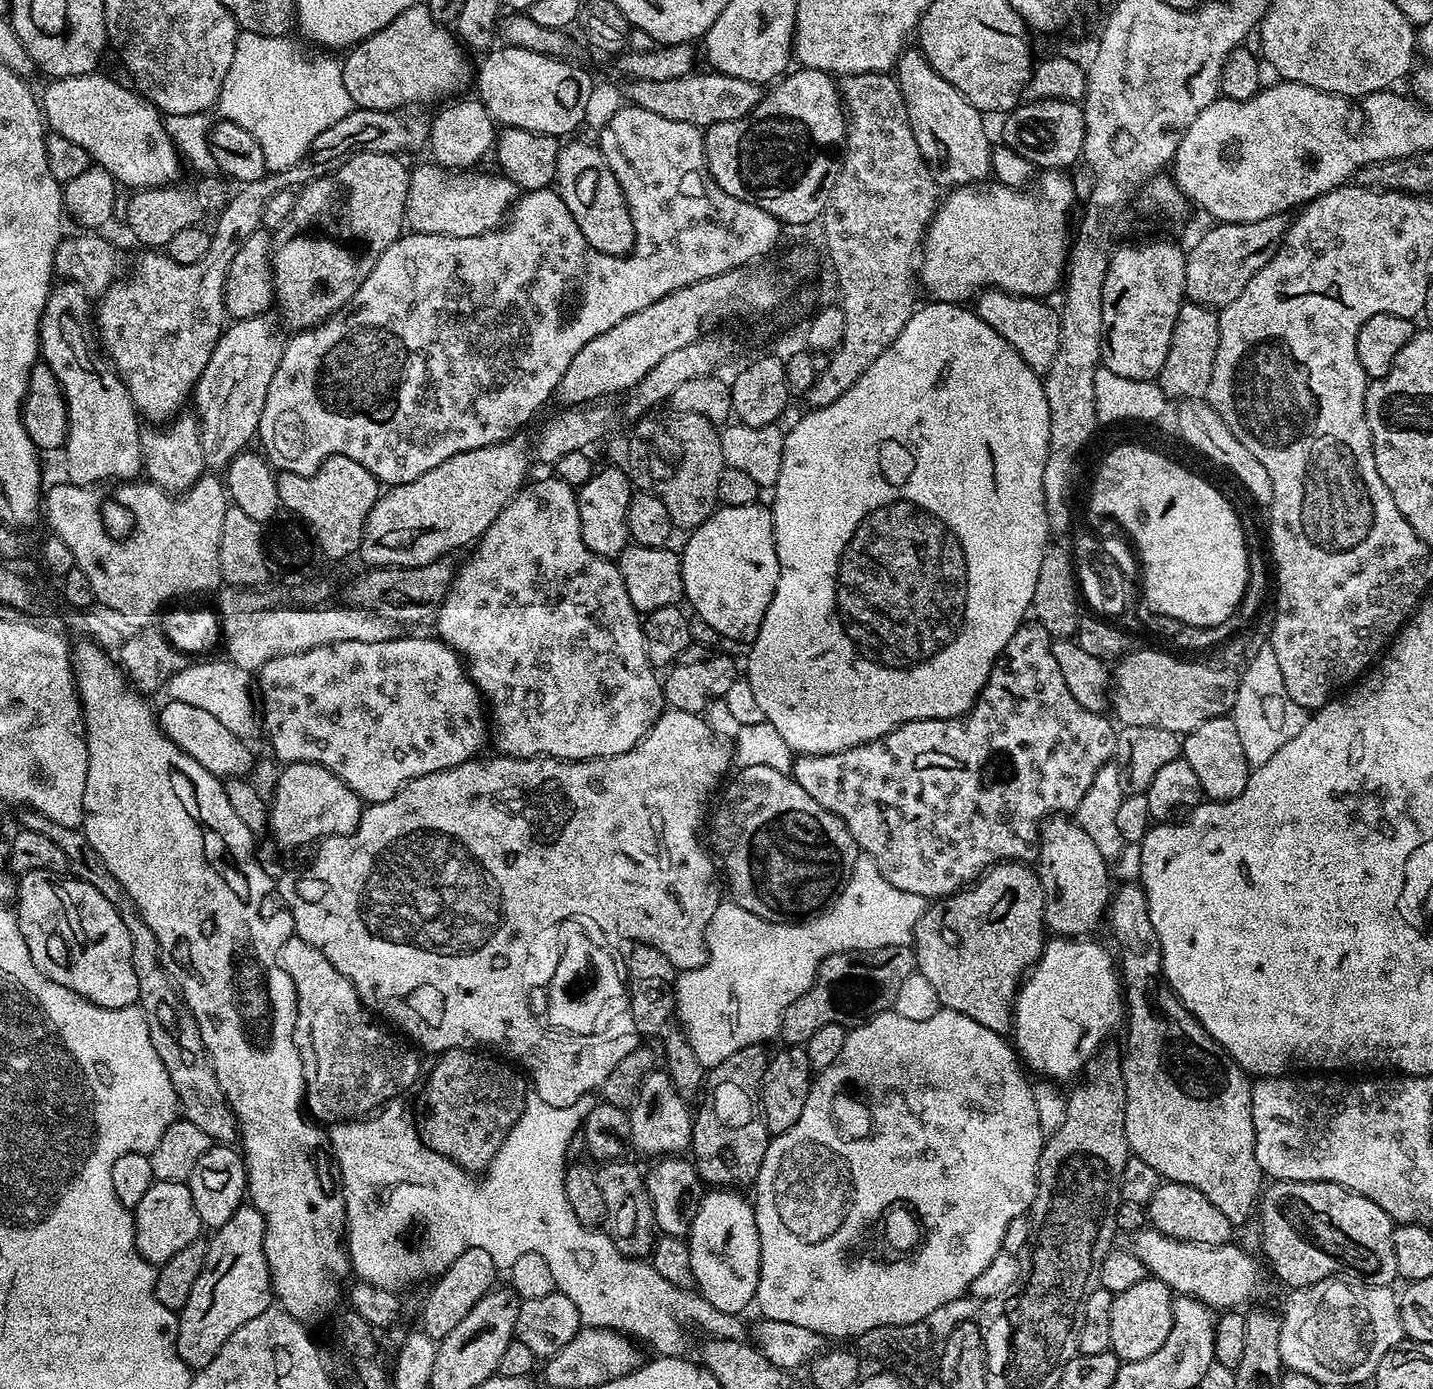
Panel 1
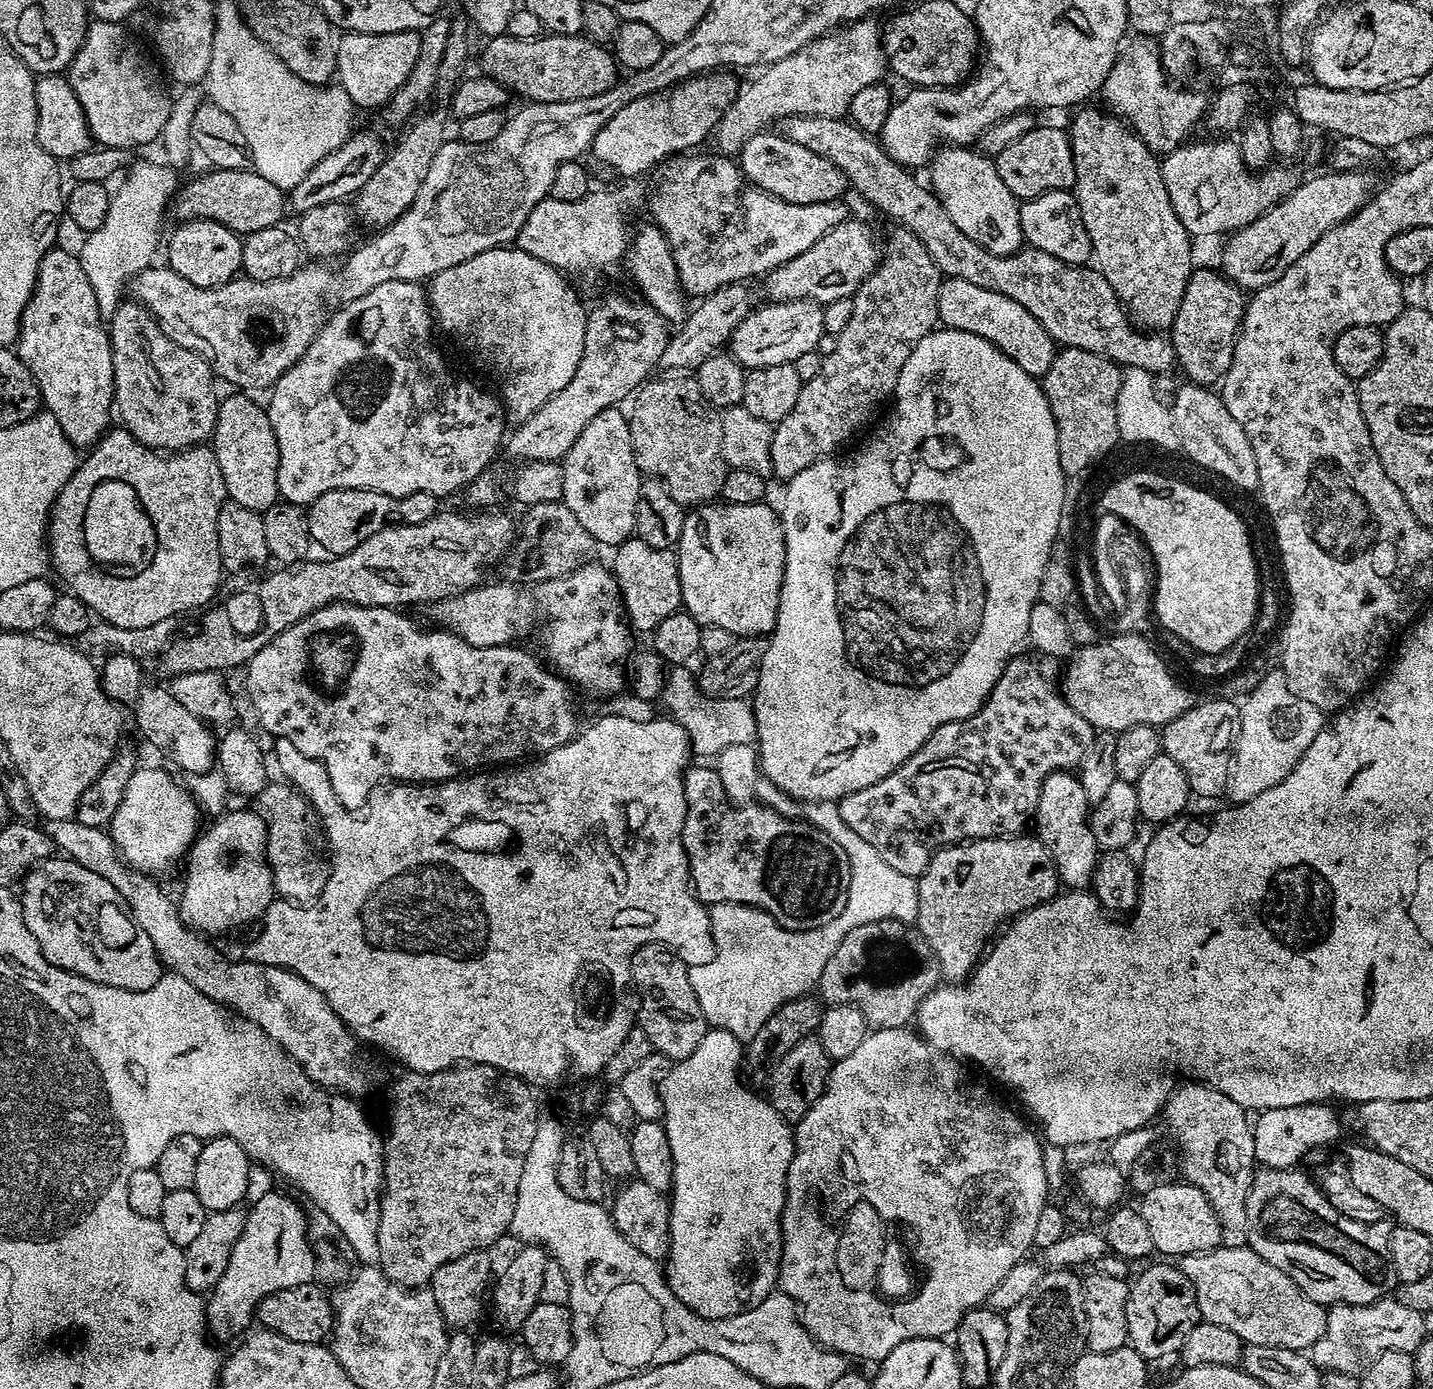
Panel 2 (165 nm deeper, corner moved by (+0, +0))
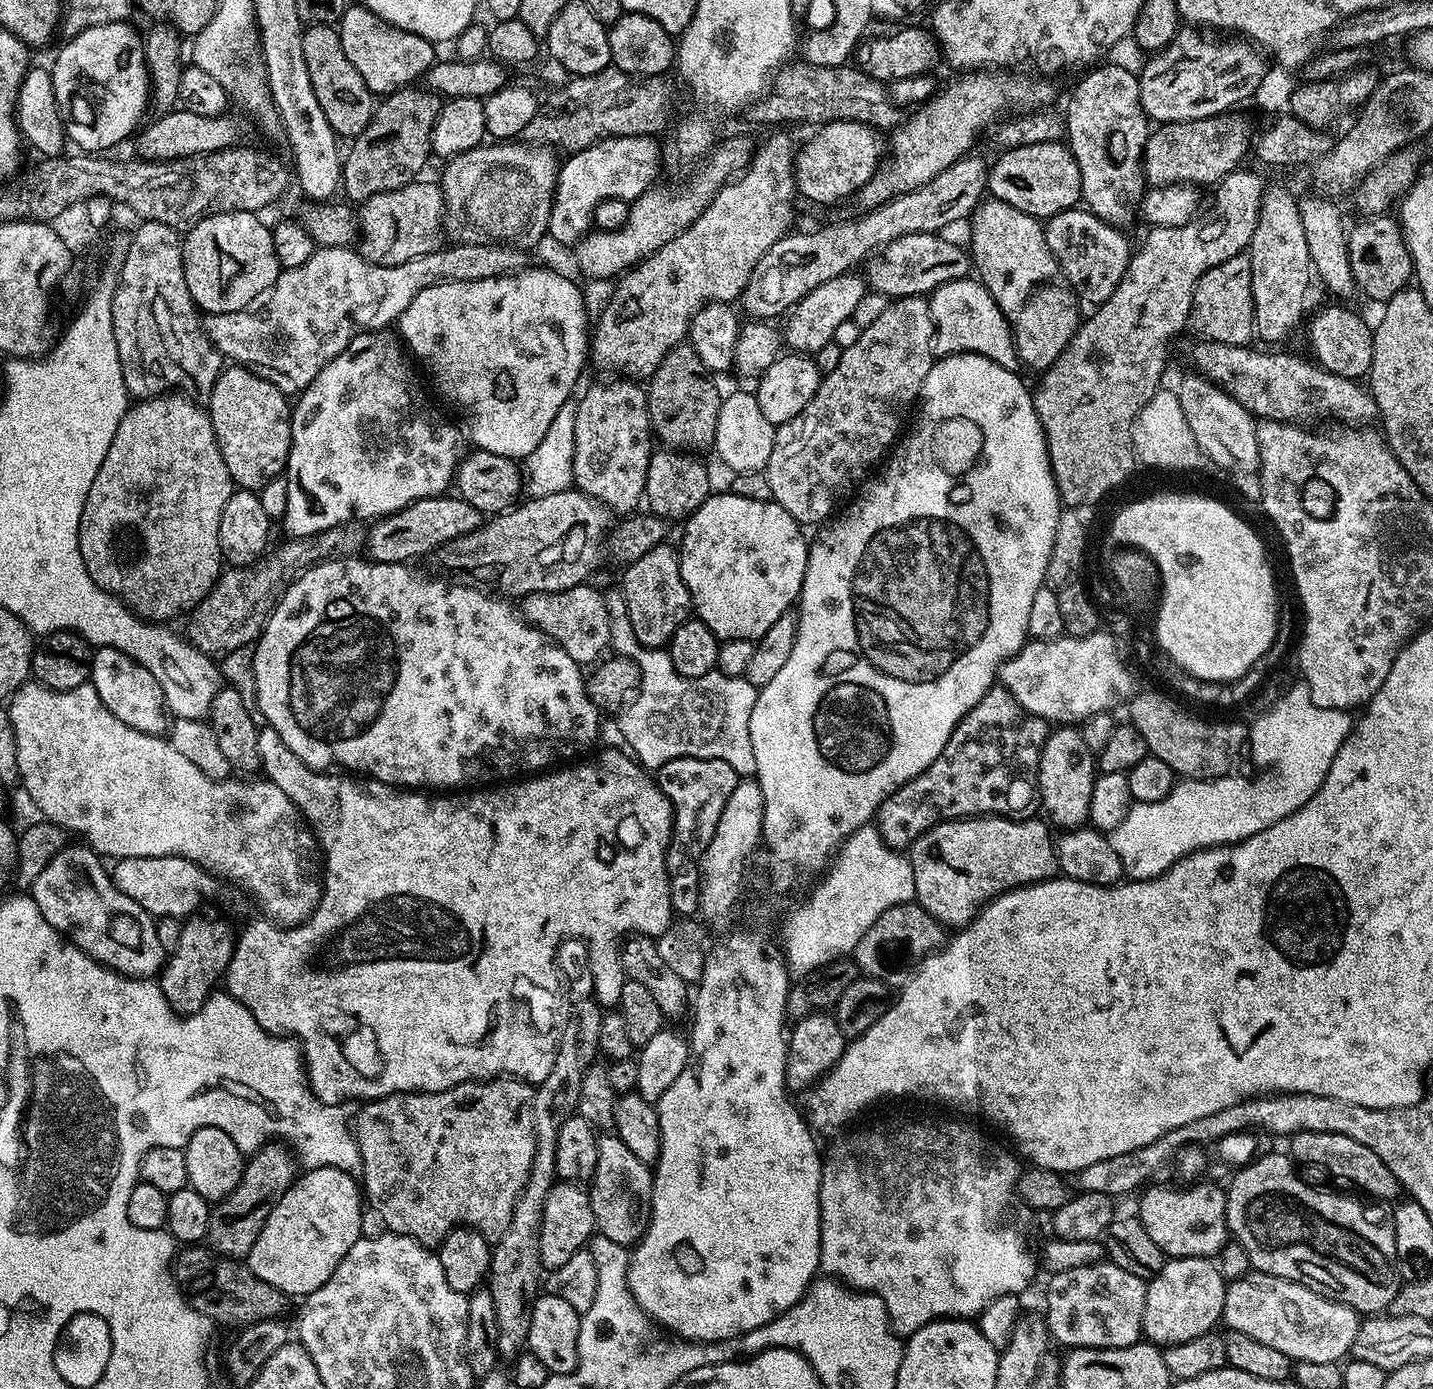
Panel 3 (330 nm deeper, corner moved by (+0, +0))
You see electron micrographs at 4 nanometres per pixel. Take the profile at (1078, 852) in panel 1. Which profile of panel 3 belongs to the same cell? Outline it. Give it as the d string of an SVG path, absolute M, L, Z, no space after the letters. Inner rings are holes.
M1056 726L1051 729L1042 746L1040 755L1040 765L1038 766L1038 782L1040 788L1040 803L1043 811L1048 811L1047 819L1053 825L1057 824L1057 829L1070 830L1083 825L1088 820L1090 810L1090 793L1094 790L1094 782L1098 775L1098 760L1094 751L1086 744L1081 729L1076 726Z

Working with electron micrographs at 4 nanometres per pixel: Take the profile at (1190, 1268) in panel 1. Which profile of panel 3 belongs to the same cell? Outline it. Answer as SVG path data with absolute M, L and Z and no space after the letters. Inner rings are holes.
M1255 1270L1228 1284L1222 1317L1231 1331L1274 1346L1274 1350L1282 1350L1294 1362L1322 1363L1343 1361L1351 1353L1361 1319L1361 1313L1342 1302L1330 1300L1293 1280Z

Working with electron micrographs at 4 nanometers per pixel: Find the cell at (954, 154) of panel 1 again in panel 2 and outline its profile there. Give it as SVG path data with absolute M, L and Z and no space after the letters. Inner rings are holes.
M944 146L930 161L932 181L930 187L946 206L946 214L954 226L974 238L978 246L990 250L995 256L1009 256L1025 247L1024 231L1020 221L1021 201L1002 182L995 163L983 152L972 146Z

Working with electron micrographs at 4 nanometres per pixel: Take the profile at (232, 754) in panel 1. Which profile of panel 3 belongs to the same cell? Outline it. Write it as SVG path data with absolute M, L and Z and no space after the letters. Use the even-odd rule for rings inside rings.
M96 648L91 661L90 682L98 690L98 698L102 698L102 702L108 707L110 714L114 714L119 720L126 722L126 726L130 726L134 730L142 730L151 736L164 736L169 731L170 716L166 711L162 686L158 686L158 678L154 678L154 674L150 674L150 670L146 670L146 666L142 666L136 660L132 660L126 654L113 648Z

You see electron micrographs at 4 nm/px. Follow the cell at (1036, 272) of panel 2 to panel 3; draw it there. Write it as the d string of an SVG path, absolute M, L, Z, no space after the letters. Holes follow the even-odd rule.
M1200 338L1192 348L1192 364L1196 367L1193 369L1218 385L1222 391L1230 393L1253 417L1263 420L1312 422L1308 420L1314 419L1315 416L1333 416L1336 420L1344 420L1340 422L1348 426L1364 426L1377 419L1376 403L1371 391L1353 377L1335 376L1333 372L1327 372L1311 359L1303 360L1302 357L1291 356L1288 352L1259 352L1252 347Z

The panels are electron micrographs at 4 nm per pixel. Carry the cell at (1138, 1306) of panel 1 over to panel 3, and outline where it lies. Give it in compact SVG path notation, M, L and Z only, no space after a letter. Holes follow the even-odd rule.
M1177 1256L1165 1259L1162 1270L1147 1281L1144 1336L1157 1346L1190 1342L1202 1334L1213 1331L1221 1323L1228 1284L1220 1272L1220 1265L1207 1256Z

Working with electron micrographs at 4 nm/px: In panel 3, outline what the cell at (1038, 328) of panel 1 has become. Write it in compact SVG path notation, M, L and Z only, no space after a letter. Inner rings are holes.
M979 279L952 280L938 286L930 293L928 309L932 315L934 333L932 351L937 357L969 352L990 358L990 362L998 362L998 366L1011 372L1016 372L1021 367L1012 328L1006 322L998 302L994 302L990 290L986 290Z

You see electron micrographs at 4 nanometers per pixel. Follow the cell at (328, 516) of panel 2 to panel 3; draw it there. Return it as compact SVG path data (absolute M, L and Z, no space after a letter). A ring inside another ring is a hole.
M445 494L415 500L402 510L371 521L367 529L366 556L367 559L387 564L412 562L415 556L426 552L435 553L446 542L470 534L475 528L479 528L481 523L482 513L470 506L470 502L461 500L459 495Z

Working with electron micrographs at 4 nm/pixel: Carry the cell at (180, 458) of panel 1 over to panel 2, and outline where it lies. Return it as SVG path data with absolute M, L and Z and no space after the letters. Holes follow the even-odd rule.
M135 302L121 303L116 309L110 318L110 335L116 391L114 408L118 413L119 423L127 428L133 440L165 454L182 452L186 448L195 448L211 441L218 411L217 381L211 366L197 352L170 342L170 338L162 334L155 318Z

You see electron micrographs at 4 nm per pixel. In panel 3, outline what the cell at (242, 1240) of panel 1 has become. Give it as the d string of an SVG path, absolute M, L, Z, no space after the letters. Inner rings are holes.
M337 1168L307 1169L303 1174L297 1175L290 1190L282 1194L278 1206L270 1210L270 1218L266 1218L262 1234L258 1234L258 1242L254 1242L246 1257L248 1269L258 1278L262 1278L262 1282L274 1285L289 1298L309 1296L314 1290L318 1290L318 1286L327 1282L330 1274L334 1274L334 1270L342 1262L342 1258L346 1258L350 1249L362 1239L362 1233L365 1231L365 1204L361 1185L353 1173Z

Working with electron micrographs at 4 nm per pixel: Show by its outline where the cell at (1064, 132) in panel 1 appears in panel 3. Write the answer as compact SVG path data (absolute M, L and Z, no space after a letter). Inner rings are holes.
M1067 143L1020 144L1016 148L1004 148L1001 153L996 161L994 159L991 161L988 170L988 192L991 199L1006 202L1014 206L1014 210L1022 210L1022 214L1030 214L1037 218L1053 216L1067 208L1075 208L1081 203L1082 174Z

